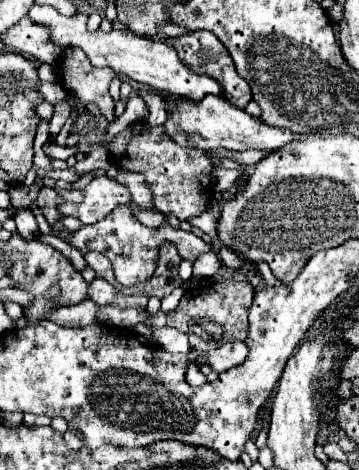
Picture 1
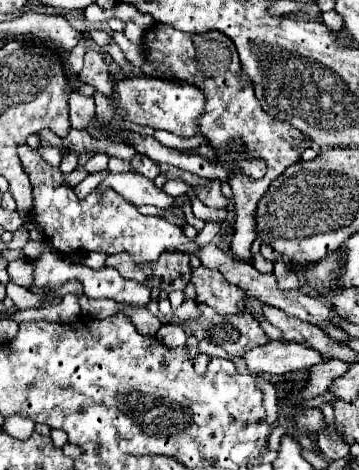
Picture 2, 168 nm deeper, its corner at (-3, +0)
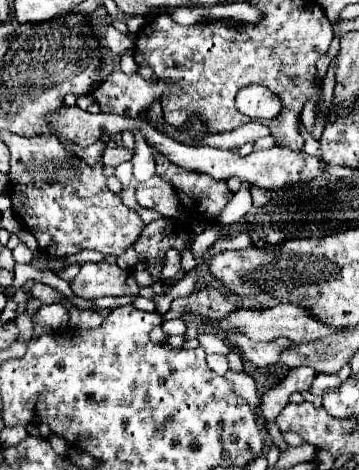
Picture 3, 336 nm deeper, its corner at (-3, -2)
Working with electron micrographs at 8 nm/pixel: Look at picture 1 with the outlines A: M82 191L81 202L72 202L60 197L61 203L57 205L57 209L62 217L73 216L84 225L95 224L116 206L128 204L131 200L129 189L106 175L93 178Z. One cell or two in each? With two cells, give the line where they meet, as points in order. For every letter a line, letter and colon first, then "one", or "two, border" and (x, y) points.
A: one

